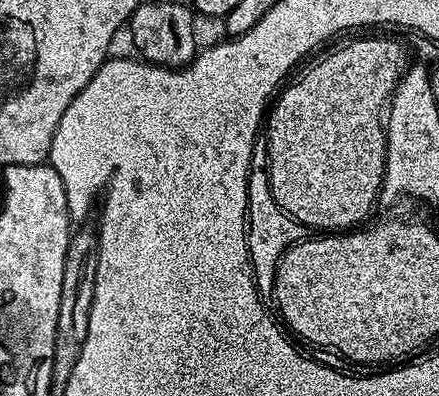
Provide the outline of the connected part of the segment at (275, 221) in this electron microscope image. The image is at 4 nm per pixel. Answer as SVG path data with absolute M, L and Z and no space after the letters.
M262 156L251 158L250 178L247 181L248 249L251 253L251 268L255 276L255 285L265 303L272 302L275 295L275 272L279 258L291 245L303 239L305 228L290 218L272 197L267 170Z

